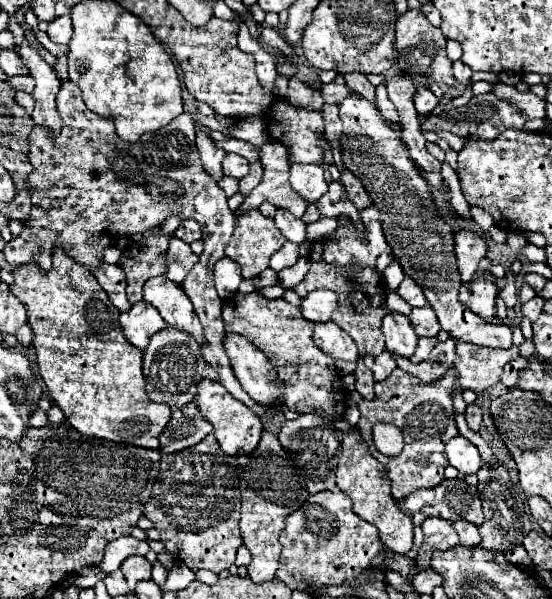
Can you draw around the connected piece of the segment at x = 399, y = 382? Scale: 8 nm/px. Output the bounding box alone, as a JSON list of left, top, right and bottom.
[355,368,459,500]

